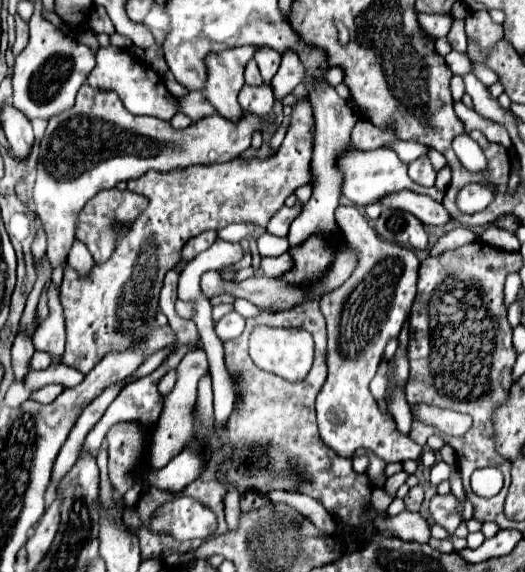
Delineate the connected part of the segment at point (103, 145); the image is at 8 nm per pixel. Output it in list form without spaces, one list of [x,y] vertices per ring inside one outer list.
[[[82,86],[78,90],[76,104],[70,110],[58,114],[58,118],[50,118],[44,138],[40,142],[40,156],[38,156],[36,184],[34,184],[34,210],[38,218],[42,220],[46,236],[48,236],[46,254],[48,254],[50,264],[56,268],[58,264],[66,262],[68,250],[76,234],[78,210],[82,210],[82,206],[98,192],[110,190],[118,182],[140,178],[140,174],[146,174],[148,170],[166,174],[170,170],[180,170],[180,168],[188,168],[196,164],[208,166],[208,164],[234,160],[244,150],[250,148],[250,138],[254,130],[260,130],[260,118],[256,118],[254,114],[244,114],[238,126],[234,126],[232,122],[226,122],[220,114],[212,114],[208,118],[192,122],[184,130],[176,130],[170,126],[170,122],[164,122],[160,118],[130,114],[114,92],[104,92],[104,90],[94,90],[90,86]]]

